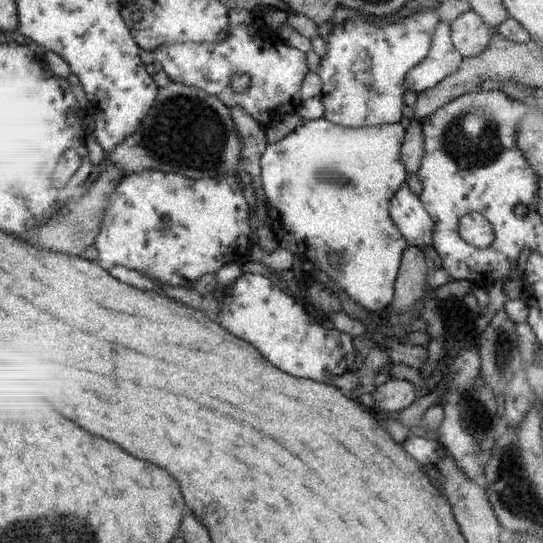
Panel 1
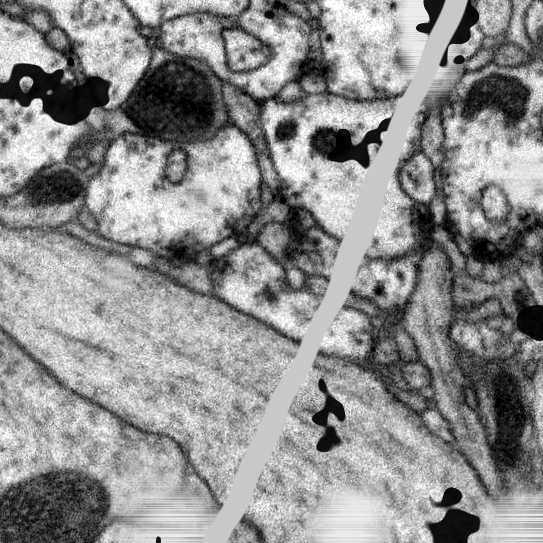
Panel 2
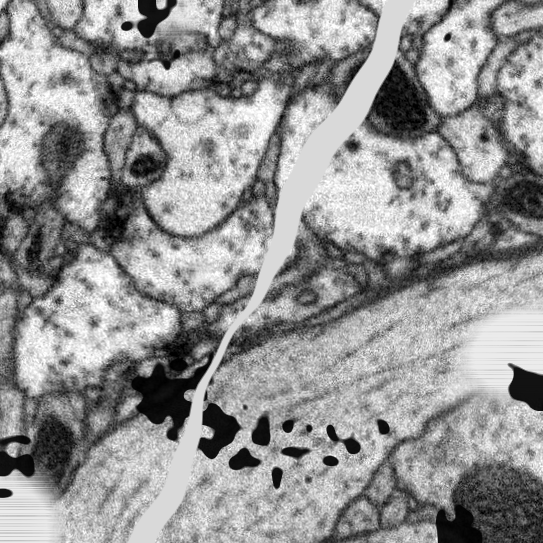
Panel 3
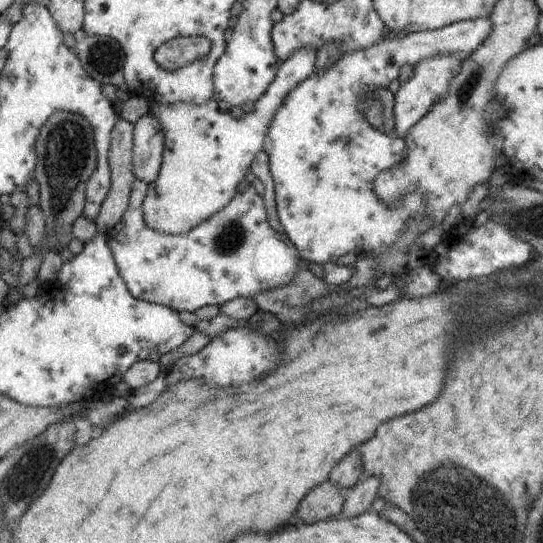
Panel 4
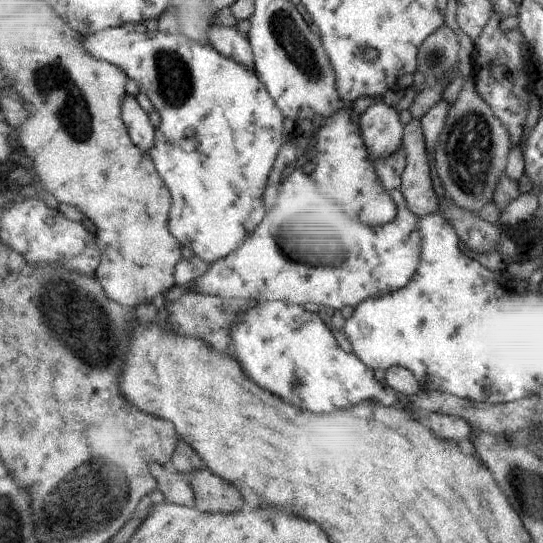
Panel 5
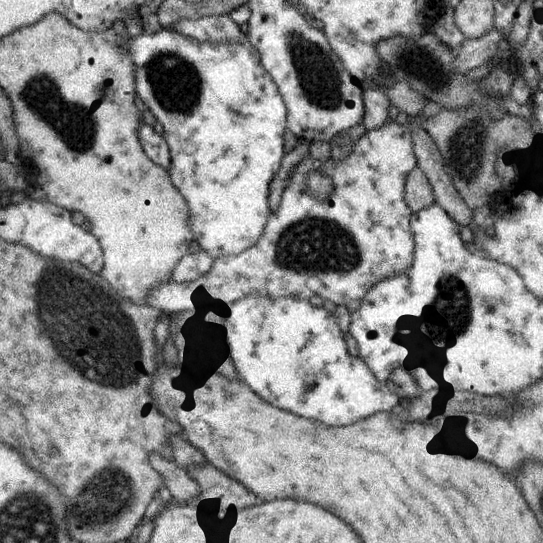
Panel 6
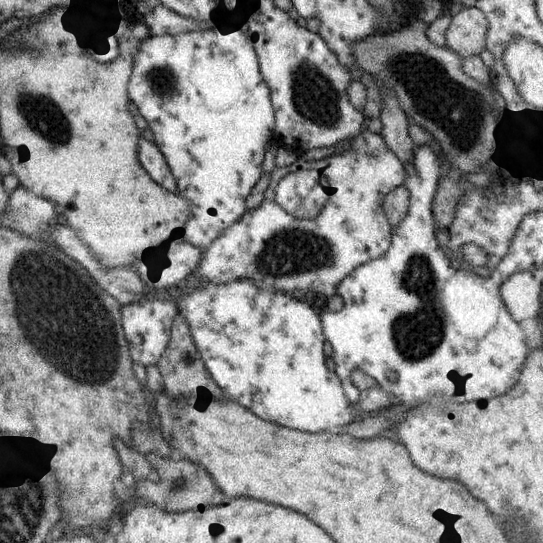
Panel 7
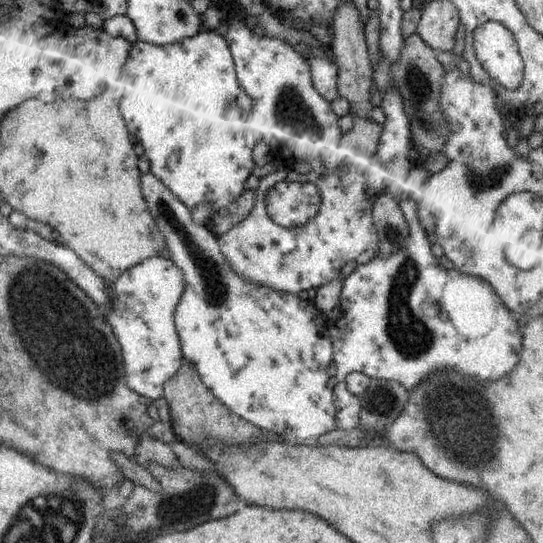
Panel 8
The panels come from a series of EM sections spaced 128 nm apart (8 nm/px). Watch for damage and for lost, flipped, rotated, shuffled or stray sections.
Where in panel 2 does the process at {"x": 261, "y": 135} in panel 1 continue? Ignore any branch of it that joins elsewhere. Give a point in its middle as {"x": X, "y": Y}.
{"x": 244, "y": 111}

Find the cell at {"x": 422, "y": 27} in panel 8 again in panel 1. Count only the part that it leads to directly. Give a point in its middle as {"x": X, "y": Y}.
{"x": 472, "y": 37}

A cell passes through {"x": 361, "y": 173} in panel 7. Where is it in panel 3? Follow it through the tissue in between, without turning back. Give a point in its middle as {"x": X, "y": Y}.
{"x": 188, "y": 274}

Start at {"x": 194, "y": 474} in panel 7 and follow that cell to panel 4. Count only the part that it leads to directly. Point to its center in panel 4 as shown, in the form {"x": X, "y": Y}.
{"x": 324, "y": 504}

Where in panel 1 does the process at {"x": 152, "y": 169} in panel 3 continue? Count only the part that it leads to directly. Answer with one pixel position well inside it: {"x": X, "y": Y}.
{"x": 410, "y": 217}

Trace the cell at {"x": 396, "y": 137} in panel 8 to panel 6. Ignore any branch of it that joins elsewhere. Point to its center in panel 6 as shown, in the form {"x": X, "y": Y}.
{"x": 459, "y": 322}

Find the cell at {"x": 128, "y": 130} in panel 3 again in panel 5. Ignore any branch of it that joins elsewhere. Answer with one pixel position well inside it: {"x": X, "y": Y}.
{"x": 417, "y": 188}

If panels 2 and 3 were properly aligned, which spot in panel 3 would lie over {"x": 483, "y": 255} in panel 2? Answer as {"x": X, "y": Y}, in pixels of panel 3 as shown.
{"x": 62, "y": 237}

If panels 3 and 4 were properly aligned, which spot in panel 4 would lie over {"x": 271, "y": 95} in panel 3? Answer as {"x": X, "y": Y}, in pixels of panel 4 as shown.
{"x": 272, "y": 106}

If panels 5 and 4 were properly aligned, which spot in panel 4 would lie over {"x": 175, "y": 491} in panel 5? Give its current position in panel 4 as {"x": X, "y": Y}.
{"x": 367, "y": 491}

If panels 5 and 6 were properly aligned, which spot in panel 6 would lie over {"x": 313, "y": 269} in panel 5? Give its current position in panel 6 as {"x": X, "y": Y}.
{"x": 324, "y": 271}

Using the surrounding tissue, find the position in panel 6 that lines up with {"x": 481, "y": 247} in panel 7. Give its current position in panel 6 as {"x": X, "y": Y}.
{"x": 497, "y": 233}

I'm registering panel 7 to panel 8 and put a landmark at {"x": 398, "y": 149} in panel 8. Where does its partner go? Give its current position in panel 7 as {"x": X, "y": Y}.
{"x": 421, "y": 152}

